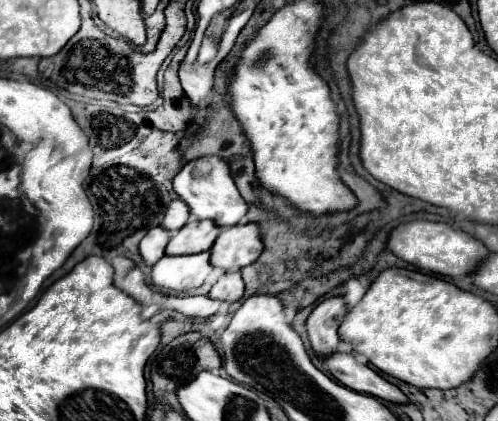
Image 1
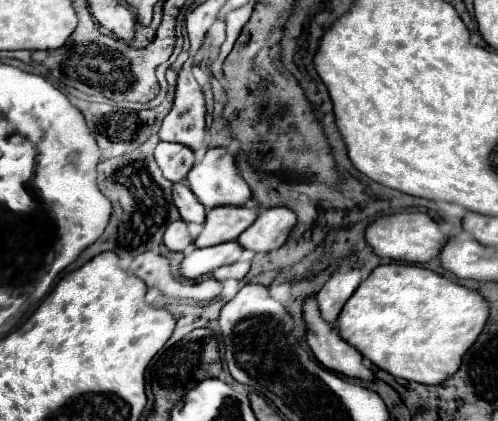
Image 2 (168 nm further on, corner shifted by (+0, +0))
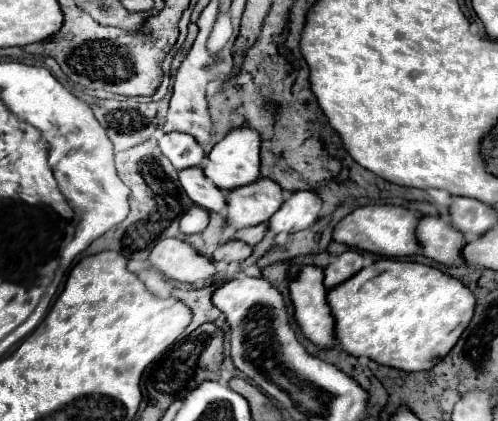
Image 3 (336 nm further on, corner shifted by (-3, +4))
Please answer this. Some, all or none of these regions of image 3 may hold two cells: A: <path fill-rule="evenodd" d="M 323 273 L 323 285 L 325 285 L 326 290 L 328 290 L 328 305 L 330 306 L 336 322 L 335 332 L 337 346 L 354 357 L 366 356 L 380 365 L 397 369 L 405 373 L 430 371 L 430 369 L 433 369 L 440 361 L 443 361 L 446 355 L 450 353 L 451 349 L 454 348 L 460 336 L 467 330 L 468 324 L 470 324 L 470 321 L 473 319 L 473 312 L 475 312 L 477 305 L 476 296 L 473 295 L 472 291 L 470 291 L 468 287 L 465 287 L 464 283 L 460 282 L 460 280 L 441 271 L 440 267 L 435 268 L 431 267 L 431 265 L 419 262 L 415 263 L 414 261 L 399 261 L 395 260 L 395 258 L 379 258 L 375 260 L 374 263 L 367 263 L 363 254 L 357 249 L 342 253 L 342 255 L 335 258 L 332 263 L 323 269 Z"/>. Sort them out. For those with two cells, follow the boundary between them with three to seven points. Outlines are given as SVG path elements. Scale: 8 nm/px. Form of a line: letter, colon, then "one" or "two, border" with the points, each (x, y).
A: two, border (366, 262), (350, 278), (328, 290)

